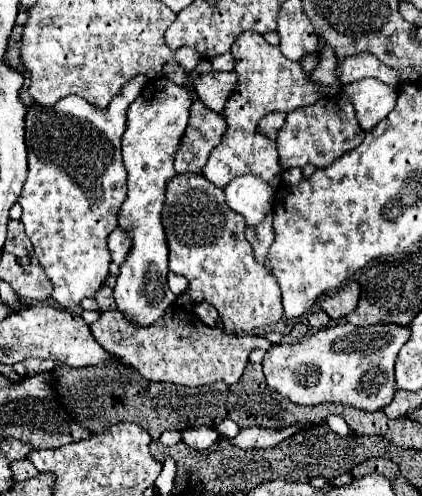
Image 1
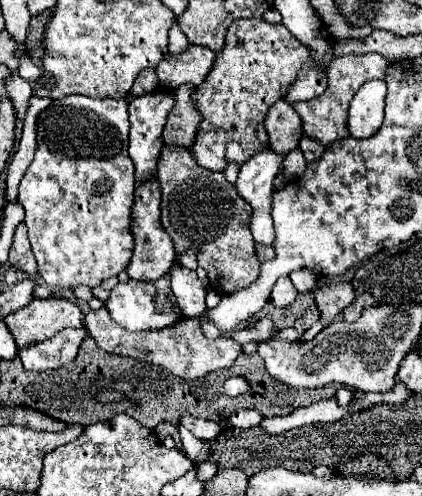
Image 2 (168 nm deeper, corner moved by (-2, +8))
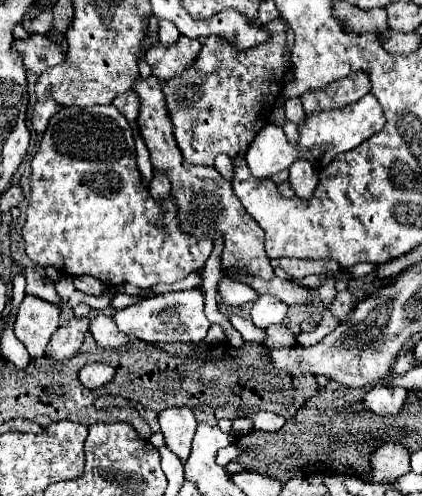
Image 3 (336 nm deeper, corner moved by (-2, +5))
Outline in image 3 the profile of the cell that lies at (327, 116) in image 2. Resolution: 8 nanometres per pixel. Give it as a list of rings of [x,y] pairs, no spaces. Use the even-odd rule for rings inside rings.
[[[355,71],[349,77],[337,79],[327,89],[321,91],[307,91],[301,101],[305,113],[317,113],[317,111],[331,111],[341,109],[345,105],[351,105],[359,101],[363,95],[371,91],[371,79],[369,73]]]

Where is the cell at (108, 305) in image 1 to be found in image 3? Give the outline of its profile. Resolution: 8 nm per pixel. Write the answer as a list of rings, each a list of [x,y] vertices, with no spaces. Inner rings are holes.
[[[73,277],[73,283],[75,283],[75,287],[79,291],[85,291],[85,293],[95,295],[95,297],[99,297],[99,295],[105,293],[105,285],[101,281],[93,279],[93,277]]]

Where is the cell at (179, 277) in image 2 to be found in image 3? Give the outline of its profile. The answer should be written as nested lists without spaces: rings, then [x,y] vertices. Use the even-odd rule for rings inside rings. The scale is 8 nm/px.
[[[95,105],[85,107],[85,111],[77,107],[71,109],[63,107],[49,119],[47,131],[31,161],[33,173],[27,197],[27,221],[21,231],[29,259],[43,269],[55,267],[61,275],[89,275],[101,279],[101,283],[109,287],[131,283],[149,289],[155,283],[177,283],[189,273],[199,271],[213,249],[213,241],[197,241],[181,233],[173,201],[167,199],[161,207],[151,199],[135,163],[135,141],[129,121],[115,105]]]

